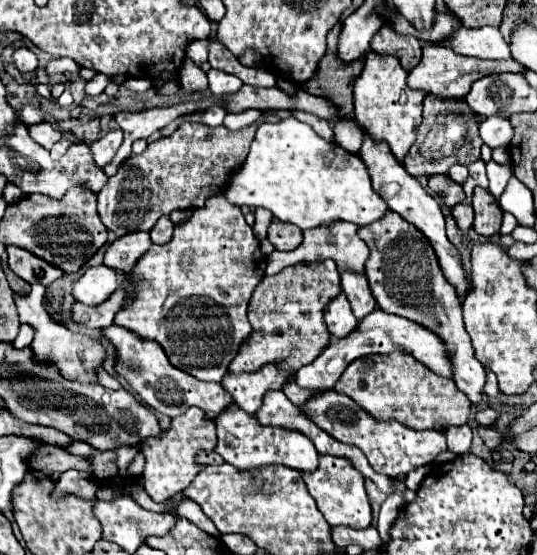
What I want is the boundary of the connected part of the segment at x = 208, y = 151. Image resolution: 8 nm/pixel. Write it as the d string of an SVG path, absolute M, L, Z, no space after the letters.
M182 122L180 128L168 136L160 138L148 144L146 152L142 156L128 158L116 176L108 178L108 184L100 190L100 220L102 224L112 230L116 236L124 236L130 232L150 232L152 226L158 222L160 216L170 214L178 208L200 208L204 206L206 198L226 190L226 184L234 170L238 170L248 156L250 142L256 134L256 124L246 126L242 130L228 130L224 126L210 128L200 122Z

